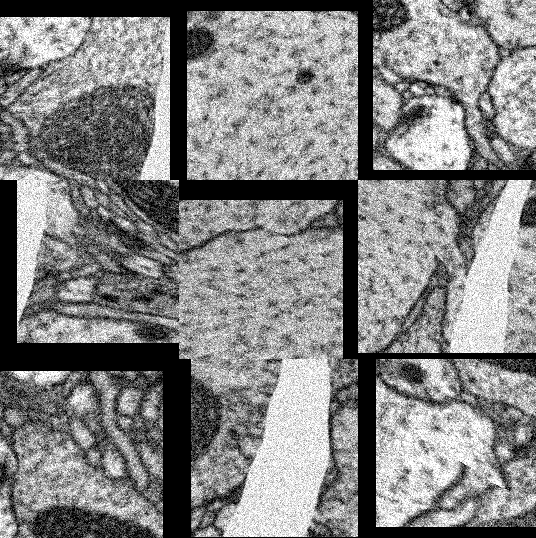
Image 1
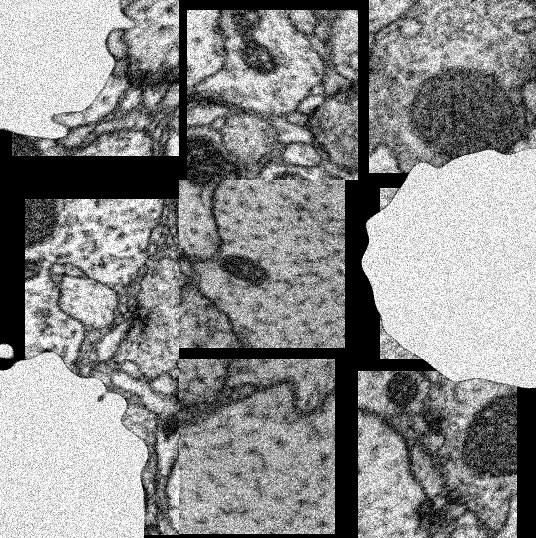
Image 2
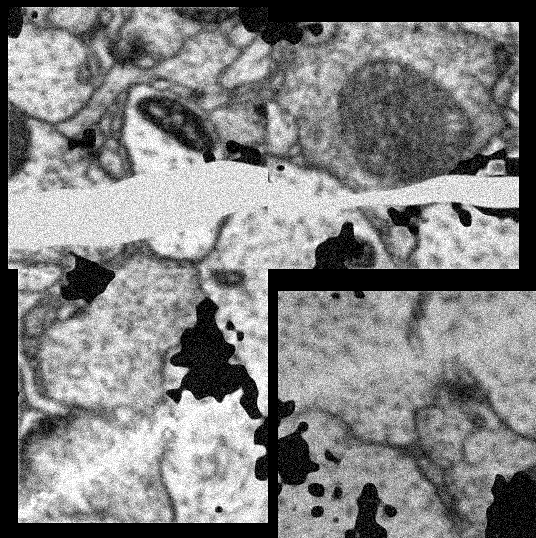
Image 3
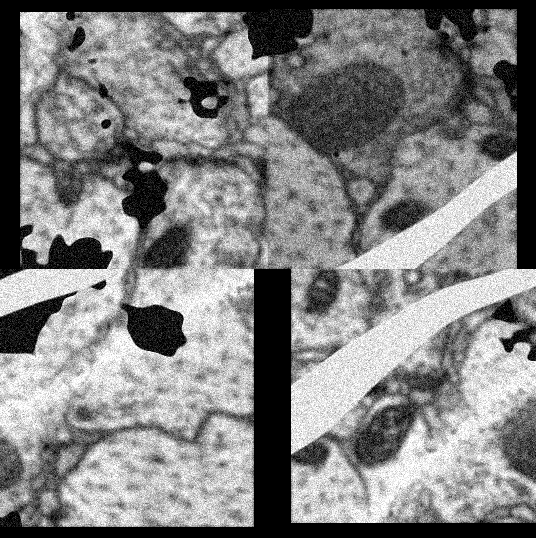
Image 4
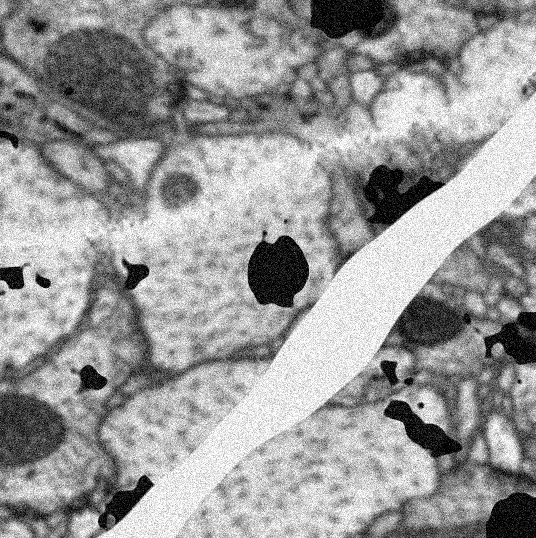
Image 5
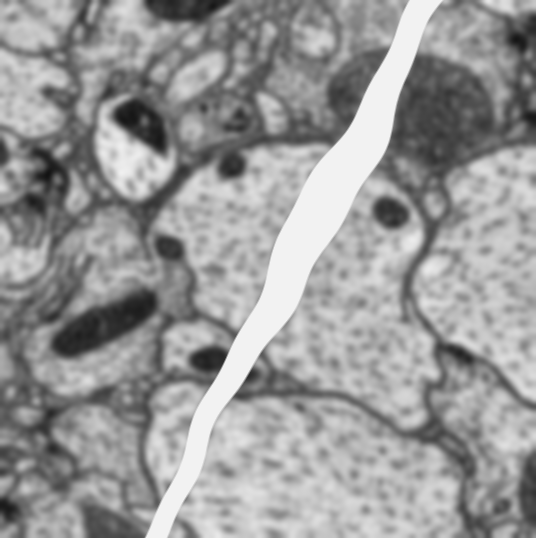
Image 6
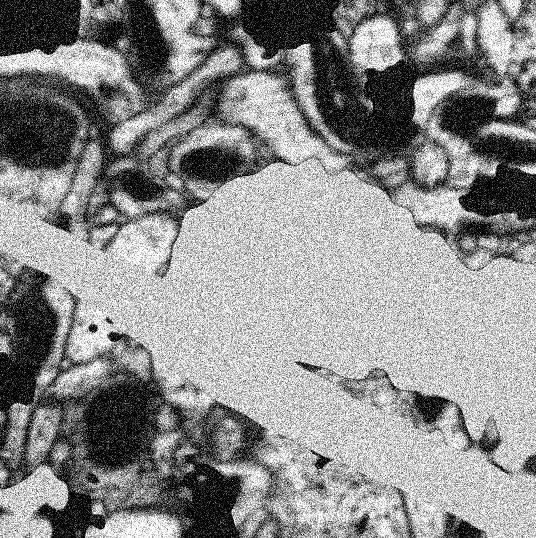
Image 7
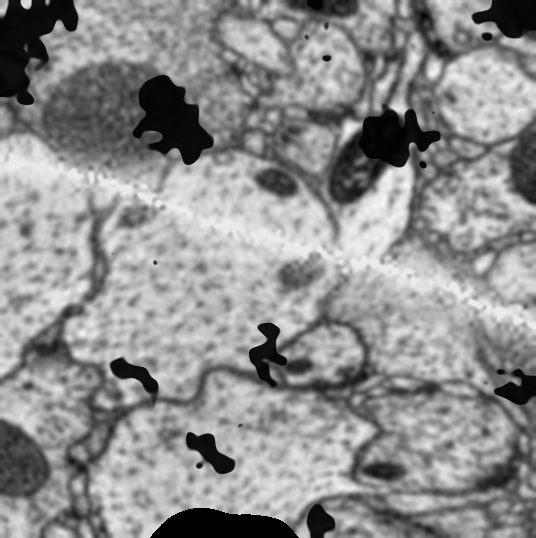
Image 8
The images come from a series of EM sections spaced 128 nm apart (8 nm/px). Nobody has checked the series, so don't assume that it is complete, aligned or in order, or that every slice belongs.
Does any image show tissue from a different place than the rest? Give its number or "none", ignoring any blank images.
7

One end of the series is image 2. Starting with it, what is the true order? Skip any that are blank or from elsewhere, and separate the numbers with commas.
2, 4, 8, 3, 6, 1, 5

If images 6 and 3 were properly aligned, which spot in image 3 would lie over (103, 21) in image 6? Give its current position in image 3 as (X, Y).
(127, 11)

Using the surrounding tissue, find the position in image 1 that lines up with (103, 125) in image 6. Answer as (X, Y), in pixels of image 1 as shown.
(448, 128)

